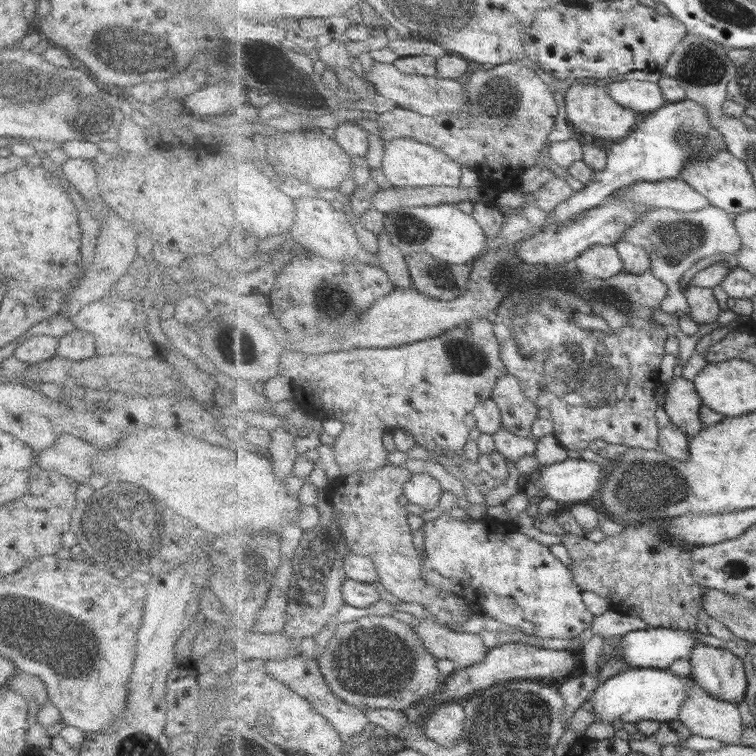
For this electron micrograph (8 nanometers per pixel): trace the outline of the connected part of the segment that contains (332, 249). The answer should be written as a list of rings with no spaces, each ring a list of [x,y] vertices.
[[[300,198],[296,200],[296,204],[298,204],[298,221],[291,232],[295,240],[300,241],[308,252],[337,260],[352,258],[382,268],[378,253],[374,255],[364,248],[349,216],[334,207],[333,202],[328,202],[324,198]]]

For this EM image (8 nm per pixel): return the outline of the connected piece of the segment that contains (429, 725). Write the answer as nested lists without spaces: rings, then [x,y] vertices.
[[[455,702],[444,704],[427,717],[422,731],[431,741],[445,748],[456,748],[466,728],[465,706]]]

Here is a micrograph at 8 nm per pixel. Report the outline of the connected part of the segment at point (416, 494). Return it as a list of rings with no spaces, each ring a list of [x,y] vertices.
[[[430,472],[416,473],[405,484],[405,496],[414,504],[432,512],[440,506],[444,488]]]

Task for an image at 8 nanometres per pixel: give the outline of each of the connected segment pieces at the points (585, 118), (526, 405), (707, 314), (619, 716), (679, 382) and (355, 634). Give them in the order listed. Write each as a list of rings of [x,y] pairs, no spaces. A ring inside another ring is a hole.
[[[592,83],[567,87],[565,93],[568,105],[567,116],[571,126],[582,129],[584,132],[595,136],[595,138],[613,143],[628,138],[638,126],[638,120],[641,120],[641,118],[638,118],[638,111],[624,107],[610,94],[608,86],[598,87]]]
[[[512,374],[500,379],[493,399],[503,412],[503,428],[524,437],[534,437],[534,423],[538,420],[540,406],[526,396],[522,380]]]
[[[692,284],[686,294],[691,304],[690,314],[696,323],[712,324],[720,318],[722,306],[714,290]]]
[[[628,668],[621,674],[605,683],[602,682],[599,688],[594,692],[589,703],[592,705],[591,712],[598,713],[598,722],[611,723],[621,722],[640,722],[645,720],[655,720],[660,722],[675,721],[680,719],[680,713],[683,712],[685,703],[691,696],[691,691],[695,688],[697,681],[689,676],[676,676],[670,670],[662,670],[656,668]]]
[[[684,376],[673,377],[665,397],[664,406],[674,424],[696,437],[707,427],[702,420],[702,407],[705,405],[696,383]]]
[[[370,614],[355,622],[342,623],[338,626],[335,637],[329,642],[326,652],[318,658],[318,663],[333,692],[365,713],[384,708],[405,712],[411,706],[433,696],[448,680],[439,668],[439,659],[427,650],[424,640],[417,634],[414,626],[390,615]]]

